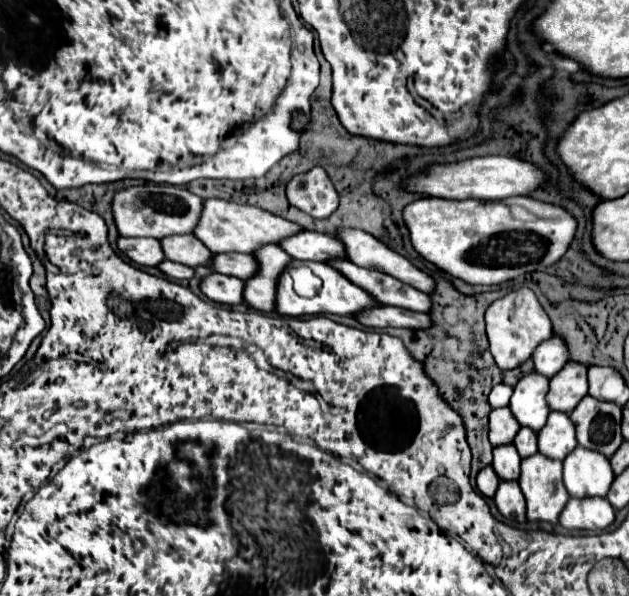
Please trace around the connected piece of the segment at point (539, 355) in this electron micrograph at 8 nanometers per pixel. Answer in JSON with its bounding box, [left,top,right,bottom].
[533,334,569,378]

